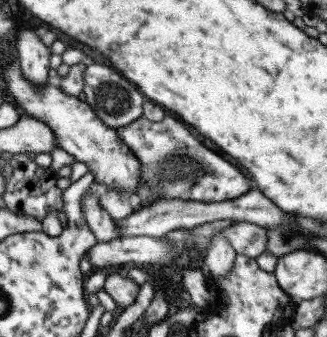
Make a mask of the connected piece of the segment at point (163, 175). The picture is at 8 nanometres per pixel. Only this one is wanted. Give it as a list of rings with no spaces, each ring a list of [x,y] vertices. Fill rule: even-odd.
[[[144,116],[116,129],[118,136],[142,163],[140,186],[136,191],[135,206],[150,205],[159,199],[182,199],[215,203],[234,200],[251,189],[251,178],[244,175],[229,161],[199,143],[189,129],[177,119],[166,116],[159,122],[147,120]]]

